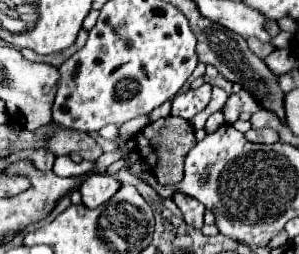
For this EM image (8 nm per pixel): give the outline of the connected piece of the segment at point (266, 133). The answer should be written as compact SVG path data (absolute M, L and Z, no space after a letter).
M253 128L249 132L245 132L245 138L251 142L269 142L269 144L279 140L277 132L273 132L273 130L253 130Z

